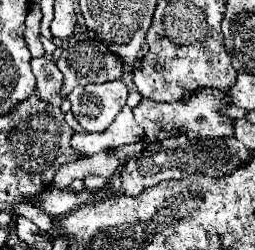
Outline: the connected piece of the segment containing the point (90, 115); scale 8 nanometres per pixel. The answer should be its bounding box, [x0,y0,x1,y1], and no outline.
[67,80,127,132]

